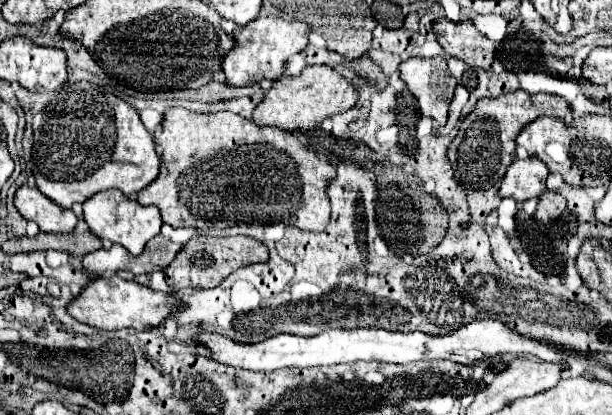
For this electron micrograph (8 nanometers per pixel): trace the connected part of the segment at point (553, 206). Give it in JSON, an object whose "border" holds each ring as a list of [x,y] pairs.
{"border":[[[545,191],[539,197],[535,219],[547,224],[556,221],[557,217],[561,217],[563,211],[565,211],[565,197],[561,197],[559,193],[553,193],[553,191]]]}

